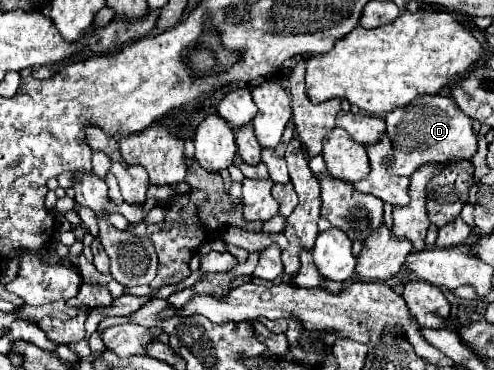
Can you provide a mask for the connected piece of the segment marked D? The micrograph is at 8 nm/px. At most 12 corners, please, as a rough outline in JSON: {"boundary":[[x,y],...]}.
{"boundary":[[447,95],[385,117],[389,171],[471,159],[471,119]]}

